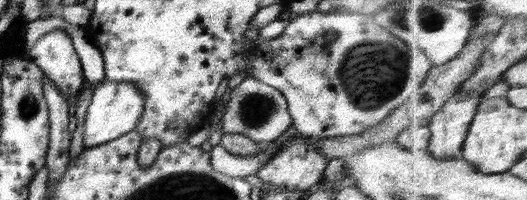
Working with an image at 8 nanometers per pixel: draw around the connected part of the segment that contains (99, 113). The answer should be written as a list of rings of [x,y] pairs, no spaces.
[[[105,80],[93,87],[93,99],[83,121],[83,149],[91,149],[130,133],[141,120],[143,95],[131,83]]]

